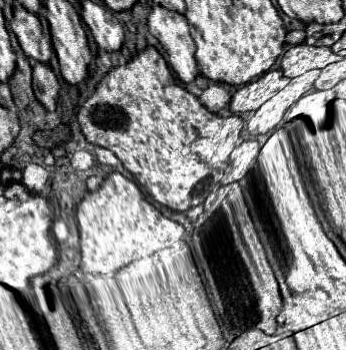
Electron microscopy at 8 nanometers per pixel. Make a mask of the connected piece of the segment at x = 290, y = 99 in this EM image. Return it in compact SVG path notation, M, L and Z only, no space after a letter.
M318 69L308 71L300 77L294 77L284 89L280 89L272 99L268 99L248 121L248 133L250 135L262 135L272 129L282 121L282 115L288 111L290 105L294 105L304 93L308 93L320 75Z

